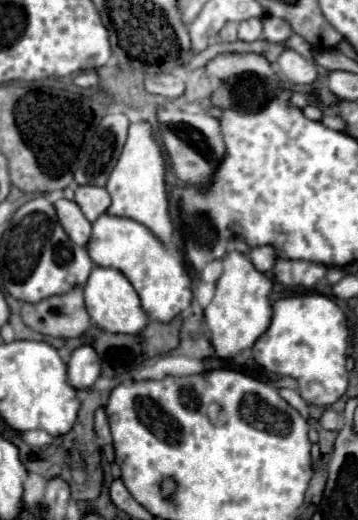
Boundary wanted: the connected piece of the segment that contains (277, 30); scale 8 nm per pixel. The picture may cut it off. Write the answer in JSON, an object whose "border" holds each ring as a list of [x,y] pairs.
{"border":[[[265,16],[263,18],[263,38],[269,42],[283,42],[293,34],[293,30],[289,28],[289,24],[281,18],[273,18],[273,16]]]}

